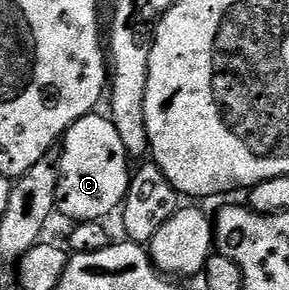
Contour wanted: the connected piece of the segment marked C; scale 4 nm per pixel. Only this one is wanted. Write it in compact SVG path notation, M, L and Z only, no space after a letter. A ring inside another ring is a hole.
M97 111L89 113L72 125L63 138L65 150L59 153L61 178L57 184L56 212L70 217L73 223L109 219L105 217L112 213L114 216L120 210L129 190L131 158L112 120L99 114Z

